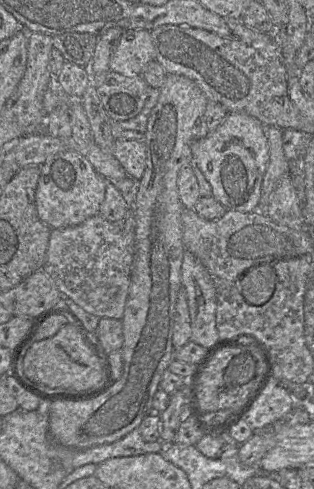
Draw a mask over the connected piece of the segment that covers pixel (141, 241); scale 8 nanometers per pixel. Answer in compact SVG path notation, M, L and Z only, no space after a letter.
M167 74L156 106L152 109L144 143L146 146L146 168L137 183L133 195L133 213L136 222L134 261L131 271L131 283L121 319L124 342L122 346L123 373L120 379L103 394L83 401L57 400L44 403L48 417L49 432L52 439L60 445L87 449L120 440L139 427L144 417L152 412L152 399L160 388L162 375L174 360L172 337L175 325L176 300L182 287L182 262L184 256L183 225L181 216L184 206L178 193L177 180L180 170L193 163L191 144L208 135L205 120L208 103L201 89L189 78L176 74Z

